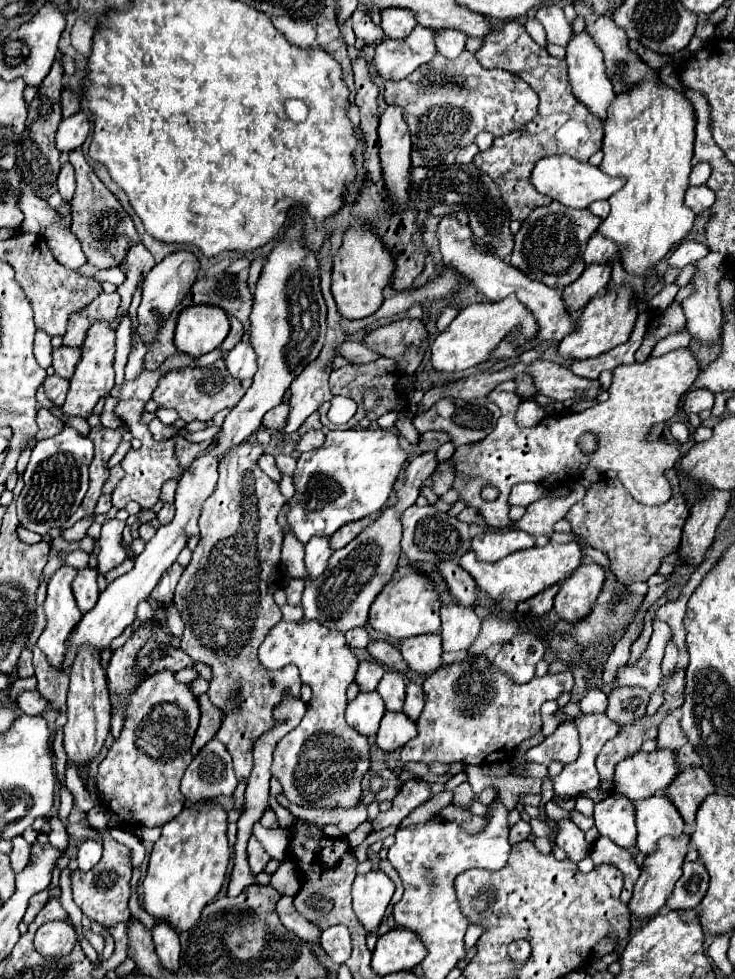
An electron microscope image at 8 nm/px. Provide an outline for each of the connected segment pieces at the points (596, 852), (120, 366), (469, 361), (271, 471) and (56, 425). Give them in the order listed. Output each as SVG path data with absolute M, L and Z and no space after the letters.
M599 836L597 842L591 848L591 858L597 866L599 864L615 864L623 872L625 886L623 886L623 892L621 892L621 902L627 904L631 894L633 894L633 884L639 878L639 866L635 864L629 850L623 850L621 846L613 844L609 838Z
M123 315L120 325L116 330L116 352L113 365L115 370L115 383L119 385L124 382L124 369L130 353L131 339L131 318L129 315Z
M509 296L501 302L469 304L433 340L433 346L431 346L431 366L433 366L433 370L455 374L455 372L463 372L467 368L477 366L479 362L487 360L487 356L497 348L497 344L503 340L503 336L507 336L507 332L511 332L511 328L515 328L515 326L521 328L519 342L529 340L537 334L535 318L531 316L531 312L527 312L527 308L515 296Z
M263 454L257 464L259 464L259 468L261 468L263 472L267 472L271 478L275 478L275 482L281 480L281 472L279 472L279 468L275 466L275 460L273 460L271 454Z
M39 408L37 412L37 424L39 424L39 432L37 432L37 438L51 438L55 434L61 432L61 428L65 426L63 420L59 420L57 416L53 416L49 410L45 408Z

